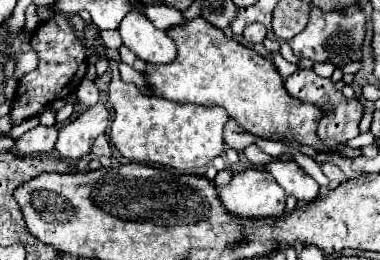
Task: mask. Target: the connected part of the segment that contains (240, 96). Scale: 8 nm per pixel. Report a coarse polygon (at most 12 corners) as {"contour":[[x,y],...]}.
{"contour":[[202,17],[178,59],[146,65],[158,97],[224,107],[248,133],[350,159],[324,111],[290,97],[270,59]]}

